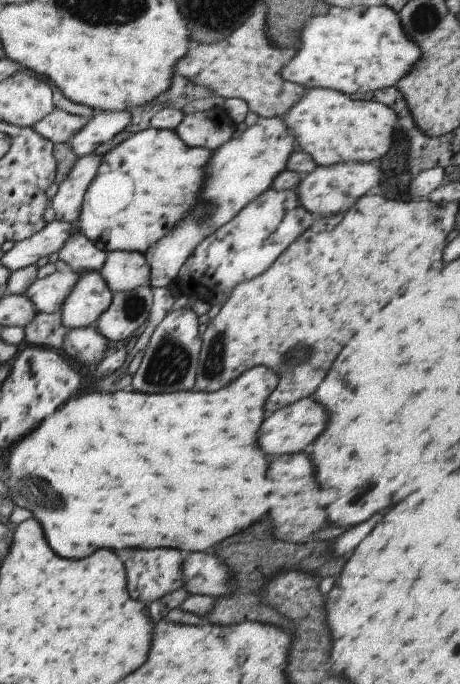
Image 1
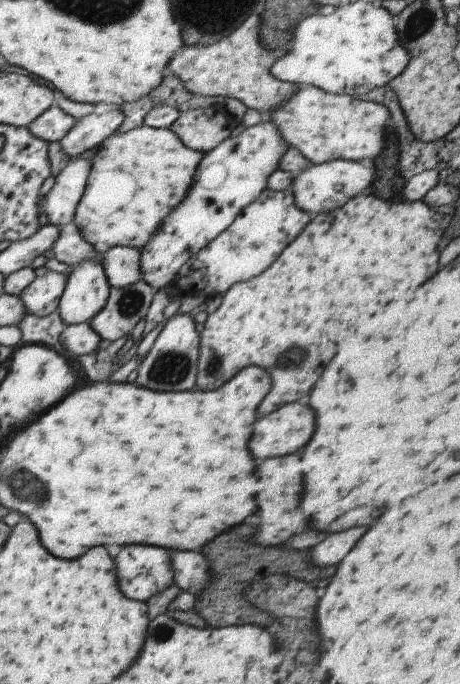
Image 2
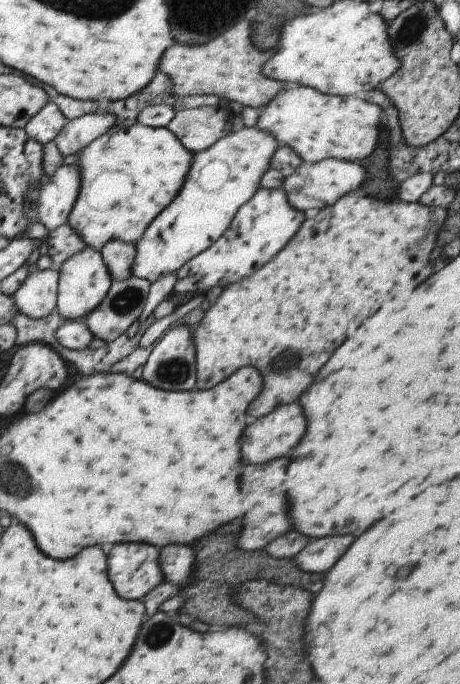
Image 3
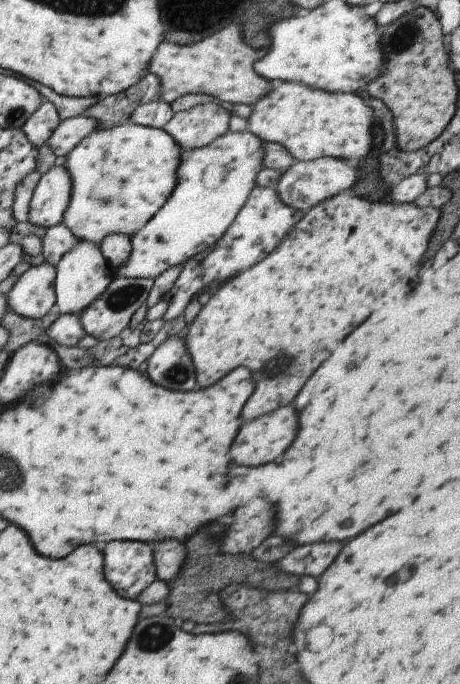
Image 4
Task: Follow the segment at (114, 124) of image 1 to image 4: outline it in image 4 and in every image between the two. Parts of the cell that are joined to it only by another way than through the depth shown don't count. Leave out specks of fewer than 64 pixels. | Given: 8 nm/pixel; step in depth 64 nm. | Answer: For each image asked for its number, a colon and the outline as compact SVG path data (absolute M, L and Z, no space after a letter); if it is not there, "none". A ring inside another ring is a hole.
2: M109 110L105 114L89 114L77 120L71 130L59 140L59 146L67 158L81 156L87 150L101 146L101 142L123 130L123 114L119 110Z
3: M85 114L81 118L69 120L55 136L55 146L59 154L65 158L81 152L95 138L99 138L105 132L111 132L115 118L117 116L113 114Z
4: M89 116L69 118L59 122L59 126L45 140L45 146L53 150L55 158L59 158L59 156L65 156L71 148L75 148L75 144L81 142L85 136L89 136L93 130L99 130L99 124L95 118L89 118Z

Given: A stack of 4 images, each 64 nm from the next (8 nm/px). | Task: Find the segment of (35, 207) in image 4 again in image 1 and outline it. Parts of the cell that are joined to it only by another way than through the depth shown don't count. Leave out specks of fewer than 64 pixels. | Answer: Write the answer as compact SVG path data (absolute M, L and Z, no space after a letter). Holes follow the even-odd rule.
M89 154L79 158L65 176L65 180L49 192L49 208L55 210L57 222L73 224L79 220L85 192L95 178L101 160L101 154Z

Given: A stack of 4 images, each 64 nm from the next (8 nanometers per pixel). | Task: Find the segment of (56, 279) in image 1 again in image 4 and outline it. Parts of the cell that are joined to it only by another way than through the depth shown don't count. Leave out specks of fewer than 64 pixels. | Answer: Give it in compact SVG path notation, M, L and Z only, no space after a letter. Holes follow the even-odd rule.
M47 262L31 266L5 294L7 310L29 320L51 314L55 310L55 276L57 270Z

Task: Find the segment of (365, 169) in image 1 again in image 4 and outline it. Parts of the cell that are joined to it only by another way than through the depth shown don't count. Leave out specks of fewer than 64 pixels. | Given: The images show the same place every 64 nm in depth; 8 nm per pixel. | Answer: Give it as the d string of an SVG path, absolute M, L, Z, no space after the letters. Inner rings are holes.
M319 158L319 160L309 160L309 162L295 162L291 164L277 180L275 192L279 200L295 208L299 212L307 212L311 206L319 204L321 200L327 200L331 196L337 196L339 192L349 192L357 180L357 170L353 166L347 166L343 160L333 160L333 158Z

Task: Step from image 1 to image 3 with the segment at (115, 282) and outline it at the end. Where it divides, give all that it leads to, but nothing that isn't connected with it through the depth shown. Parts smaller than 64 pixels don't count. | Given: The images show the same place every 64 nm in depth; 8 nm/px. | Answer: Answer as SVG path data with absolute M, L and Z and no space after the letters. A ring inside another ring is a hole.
M111 238L101 246L101 258L109 272L111 282L131 278L133 256L135 256L135 246L131 242L121 242L117 238Z

